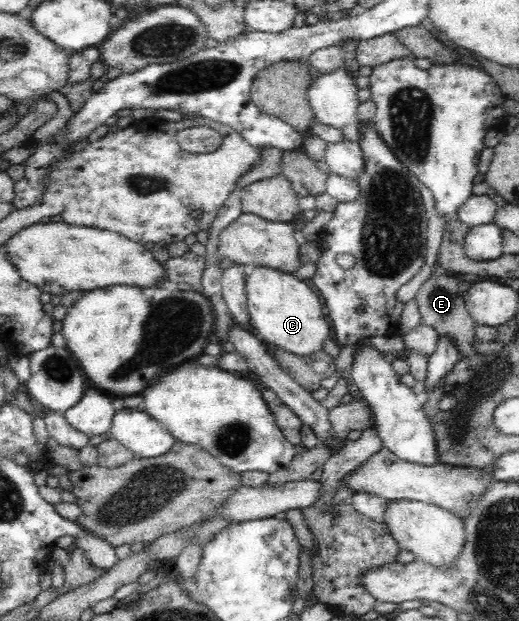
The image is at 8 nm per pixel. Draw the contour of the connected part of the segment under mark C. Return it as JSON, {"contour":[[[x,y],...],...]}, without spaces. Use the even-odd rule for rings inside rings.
{"contour":[[[256,266],[249,269],[245,293],[254,334],[266,345],[278,347],[294,355],[312,355],[323,349],[324,341],[333,335],[326,322],[320,297],[294,274]]]}

